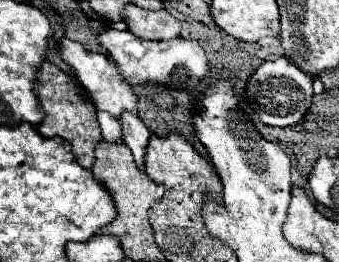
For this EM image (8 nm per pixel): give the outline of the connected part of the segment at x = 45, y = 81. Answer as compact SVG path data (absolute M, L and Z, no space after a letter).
M49 60L41 62L39 70L37 70L37 82L33 86L35 96L39 98L41 108L45 110L45 118L39 124L39 134L43 134L45 138L53 138L59 136L63 140L67 140L73 148L73 154L77 158L77 162L83 168L91 168L93 166L93 154L95 154L95 144L101 140L101 130L97 124L97 110L91 102L91 96L85 92L85 88L73 80L71 76L67 76L59 66L51 64Z

